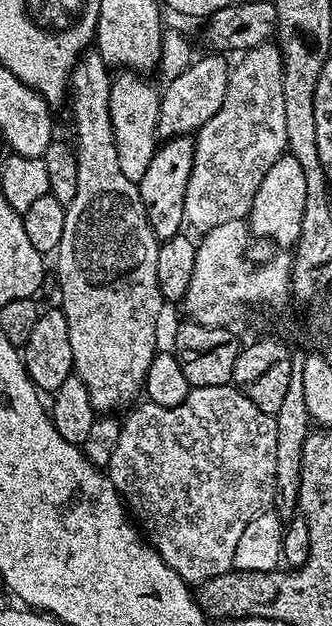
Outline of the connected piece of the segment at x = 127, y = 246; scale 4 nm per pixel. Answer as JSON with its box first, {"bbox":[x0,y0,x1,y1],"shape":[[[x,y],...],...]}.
{"bbox":[54,49,166,413],"shape":[[[89,49],[81,55],[72,70],[72,81],[70,84],[70,103],[73,103],[72,111],[76,114],[76,139],[74,138],[74,150],[78,161],[78,189],[74,192],[74,201],[66,204],[66,225],[62,228],[62,241],[57,245],[54,252],[56,258],[56,279],[60,282],[59,306],[62,308],[66,321],[70,325],[70,353],[74,353],[72,370],[86,385],[90,393],[90,401],[97,412],[112,413],[115,407],[123,403],[131,404],[137,394],[141,394],[146,377],[146,369],[150,369],[150,361],[156,356],[158,344],[156,344],[156,322],[160,319],[160,306],[165,306],[166,300],[160,295],[158,289],[158,249],[161,240],[156,238],[154,229],[146,217],[146,209],[142,205],[140,188],[126,173],[122,173],[122,165],[118,165],[118,149],[114,141],[114,129],[110,121],[110,89],[112,88],[113,76],[110,68],[105,63],[100,52]]]}

